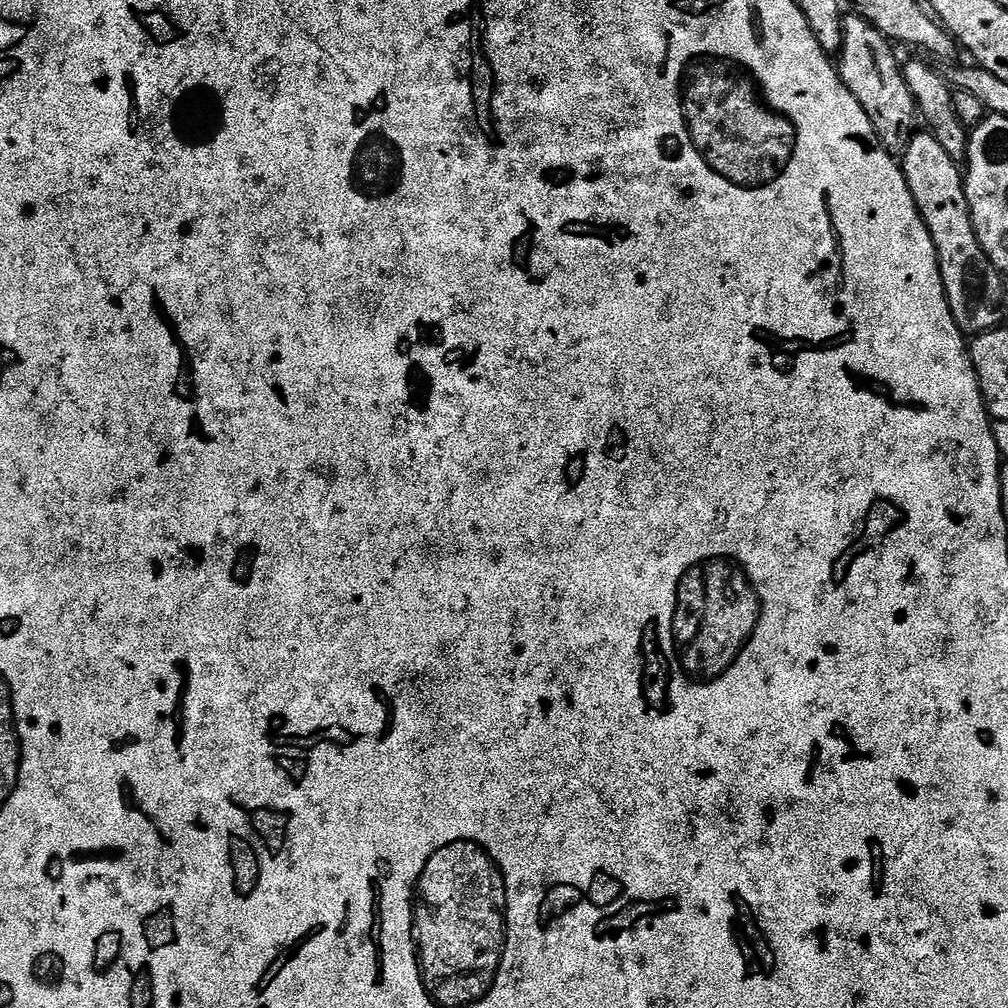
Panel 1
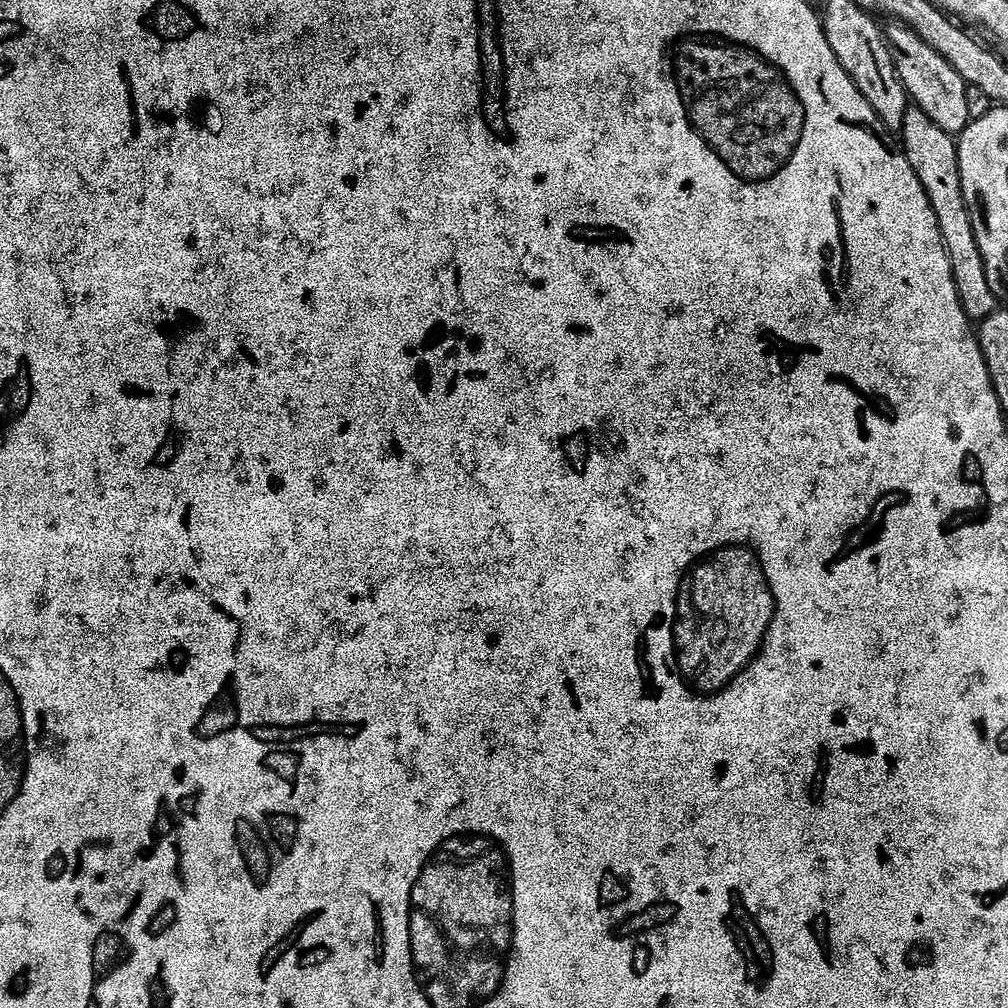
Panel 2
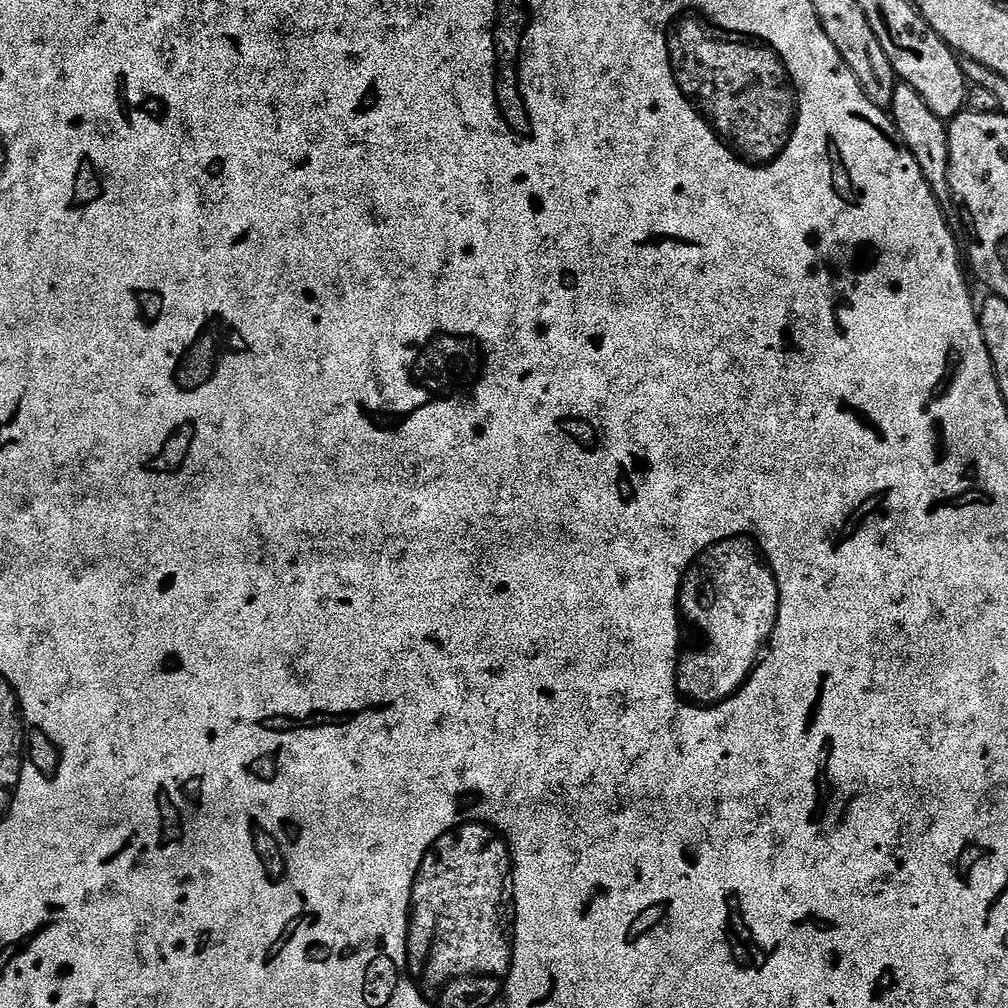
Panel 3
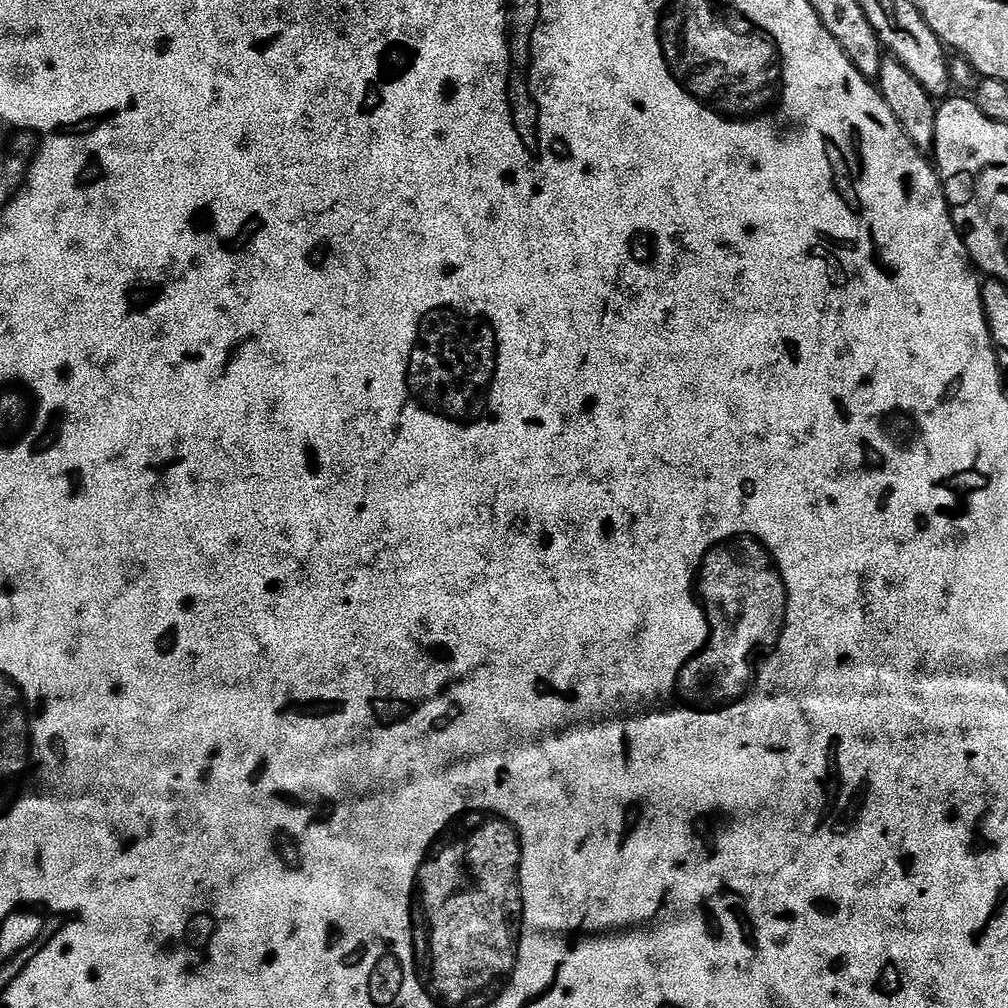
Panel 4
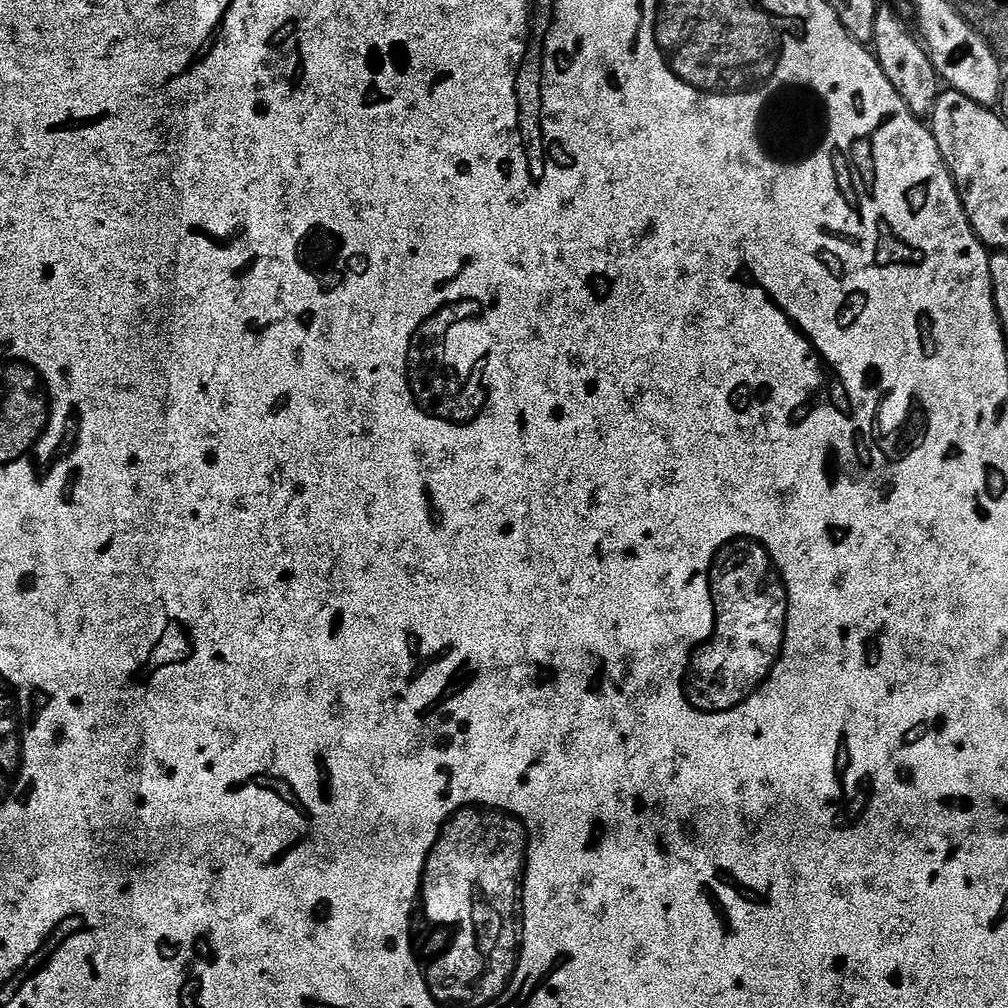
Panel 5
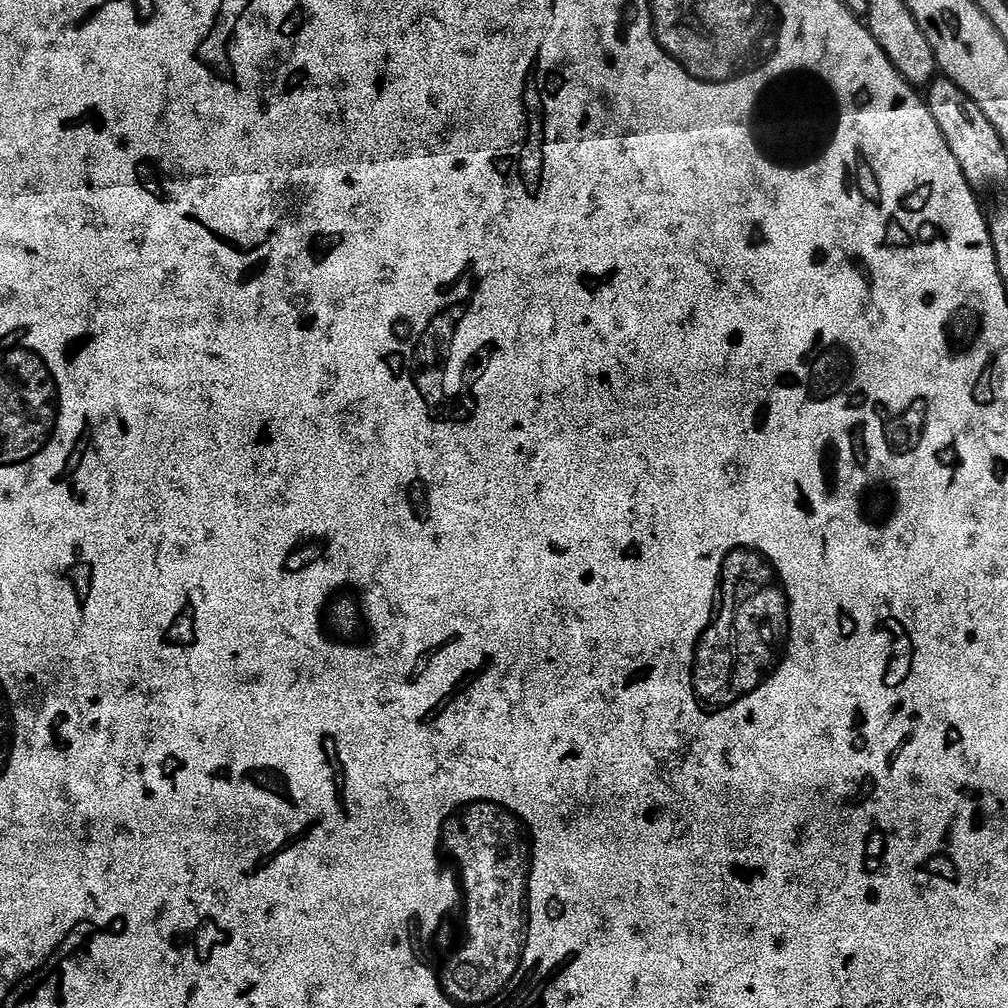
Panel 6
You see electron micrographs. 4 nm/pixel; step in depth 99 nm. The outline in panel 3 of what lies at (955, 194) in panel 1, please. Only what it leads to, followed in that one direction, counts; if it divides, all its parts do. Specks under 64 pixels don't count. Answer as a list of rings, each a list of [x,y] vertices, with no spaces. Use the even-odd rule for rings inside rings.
[[[897,83],[890,109],[892,121],[896,124],[902,142],[914,154],[914,162],[918,162],[918,170],[922,170],[922,178],[930,186],[941,208],[948,210],[953,207],[952,191],[950,190],[950,146],[948,145],[948,125],[930,110],[922,95],[914,86]]]

